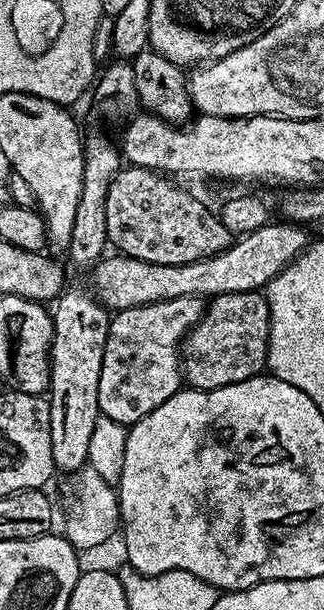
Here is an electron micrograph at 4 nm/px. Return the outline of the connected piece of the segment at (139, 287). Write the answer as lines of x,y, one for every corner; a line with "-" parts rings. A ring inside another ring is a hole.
266,224
244,235
230,250
214,258
202,257
185,266
151,264
138,258
102,257
93,274
95,298
109,312
146,306
149,302
166,302
190,296
216,296
219,294
247,294
268,287
269,283
306,249
305,234
300,225
-
205,258
205,259
204,259
-
261,286
261,287
260,287

